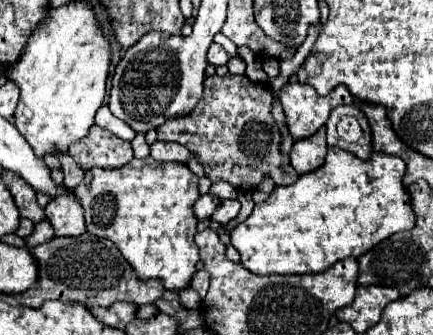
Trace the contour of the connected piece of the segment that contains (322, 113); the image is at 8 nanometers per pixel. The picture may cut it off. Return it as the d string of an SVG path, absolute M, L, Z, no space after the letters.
M285 84L279 90L279 102L287 116L287 128L293 140L313 136L329 118L329 112L341 104L353 104L355 98L345 86L337 86L327 98L319 98L307 84Z

